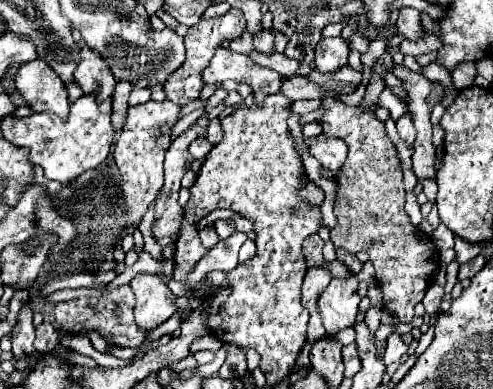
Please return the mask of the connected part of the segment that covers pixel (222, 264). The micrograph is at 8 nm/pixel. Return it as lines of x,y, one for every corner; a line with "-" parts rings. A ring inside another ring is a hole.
233,233
229,239
223,239
213,249
209,249
207,255
201,259
199,267
195,267
195,275
191,275
191,283
197,283
201,275
207,275
213,269
219,269
219,271
235,269
239,263
237,253
245,239
247,239
245,233

